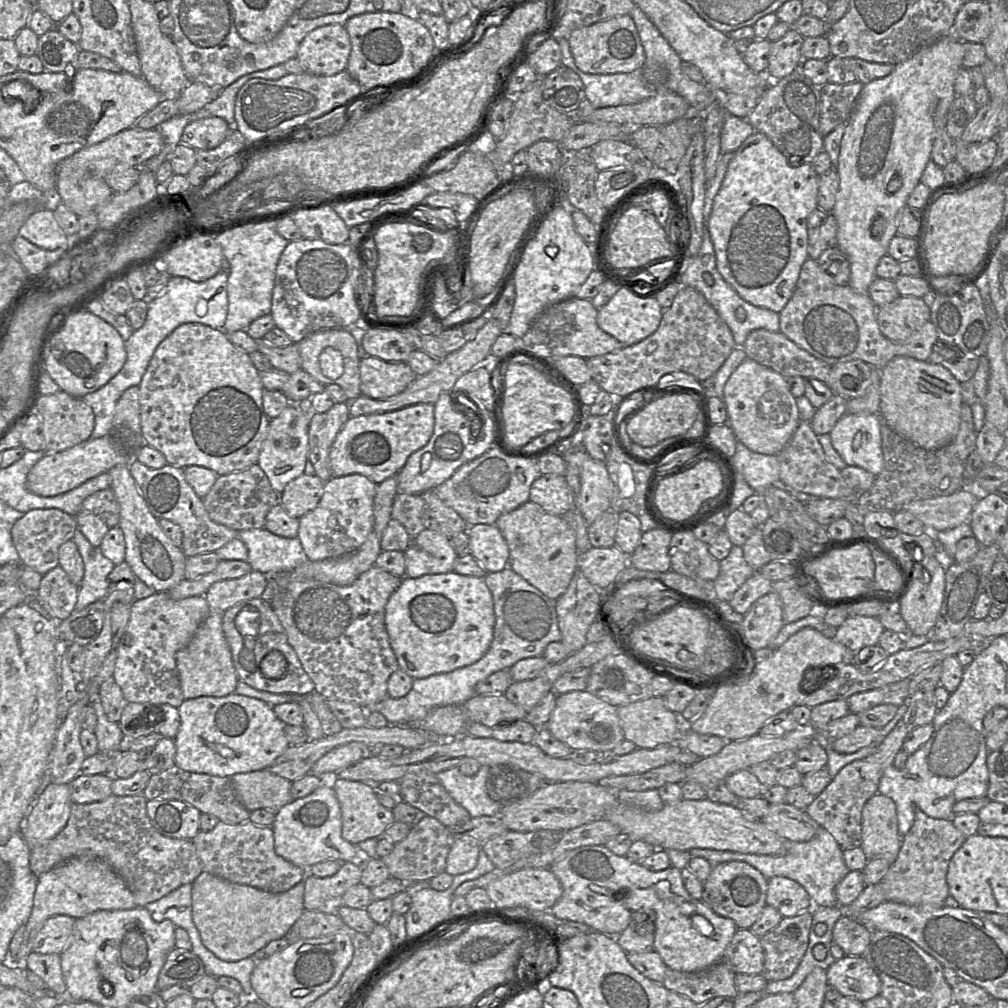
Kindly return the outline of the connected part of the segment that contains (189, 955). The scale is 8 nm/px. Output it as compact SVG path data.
M174 947L167 954L156 987L158 991L173 985L189 987L204 974L203 962L196 954L191 950Z

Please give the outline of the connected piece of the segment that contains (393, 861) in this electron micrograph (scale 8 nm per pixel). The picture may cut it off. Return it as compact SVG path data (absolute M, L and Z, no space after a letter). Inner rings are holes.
M426 816L417 825L412 826L405 839L394 844L390 854L380 858L387 866L390 877L406 883L429 882L445 872L447 857L454 843L451 829L437 819Z

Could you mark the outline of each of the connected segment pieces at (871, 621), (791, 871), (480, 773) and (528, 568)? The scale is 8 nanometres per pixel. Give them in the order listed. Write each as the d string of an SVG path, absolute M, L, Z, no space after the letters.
M848 617L837 628L834 637L836 641L847 647L850 653L855 653L863 647L878 645L885 628L876 617Z
M820 826L814 837L806 842L785 841L785 853L779 855L743 854L733 851L695 848L690 851L676 849L665 850L673 867L683 870L688 867L691 858L702 857L712 865L742 861L759 870L762 875L770 879L774 876L783 876L792 879L802 885L811 897L813 906L834 907L838 906L835 895L836 885L849 872L843 859L843 849L835 838L824 827Z
M481 765L476 774L467 776L460 771L459 767L455 766L437 773L436 776L449 795L464 807L471 817L497 816L502 807L488 794L487 778L489 768L490 766Z
M527 501L501 515L495 525L509 548L509 567L547 597L557 600L567 590L577 569L575 532L563 516L547 513L540 505Z

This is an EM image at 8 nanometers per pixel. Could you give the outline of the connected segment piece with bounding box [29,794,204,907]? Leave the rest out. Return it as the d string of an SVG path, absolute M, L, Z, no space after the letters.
M140 795L116 796L92 803L72 803L65 827L53 838L34 846L30 851L29 864L32 873L38 878L57 865L80 855L93 855L109 864L124 880L131 891L136 906L144 907L179 886L192 883L204 870L192 840L163 836L152 826L146 811L147 799Z

